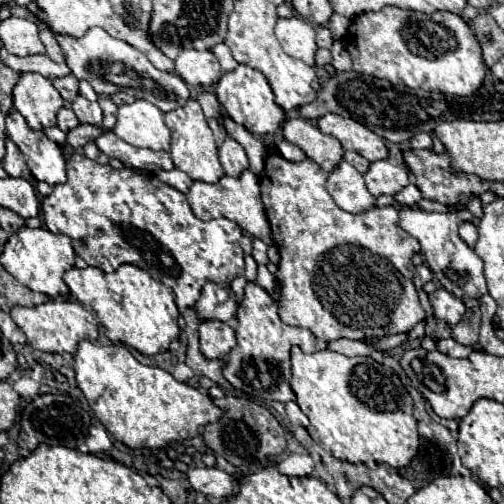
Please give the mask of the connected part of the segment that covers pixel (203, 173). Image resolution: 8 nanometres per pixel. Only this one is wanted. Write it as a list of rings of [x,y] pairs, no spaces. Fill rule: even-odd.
[[[189,99],[183,107],[165,113],[165,125],[171,129],[171,159],[177,169],[185,171],[193,181],[217,183],[225,173],[217,159],[217,145],[213,139],[213,131],[207,125],[201,105],[195,99]]]

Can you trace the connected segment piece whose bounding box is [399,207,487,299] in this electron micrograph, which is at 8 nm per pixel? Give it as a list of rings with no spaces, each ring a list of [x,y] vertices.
[[[403,207],[399,211],[399,227],[415,237],[421,245],[421,253],[431,267],[435,279],[455,297],[479,299],[487,293],[487,283],[483,277],[483,261],[481,257],[459,237],[459,227],[465,221],[473,221],[469,211],[447,211],[447,213],[429,213],[417,207]]]

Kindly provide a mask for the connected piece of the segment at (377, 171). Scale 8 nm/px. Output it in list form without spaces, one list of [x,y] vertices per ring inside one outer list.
[[[373,161],[369,171],[363,175],[371,195],[393,195],[409,183],[409,171],[403,165],[393,165],[389,161]]]

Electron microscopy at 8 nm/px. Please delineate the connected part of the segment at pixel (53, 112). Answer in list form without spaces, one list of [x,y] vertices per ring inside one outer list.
[[[23,73],[13,87],[13,105],[31,129],[57,125],[57,111],[63,107],[53,83],[39,73]]]

